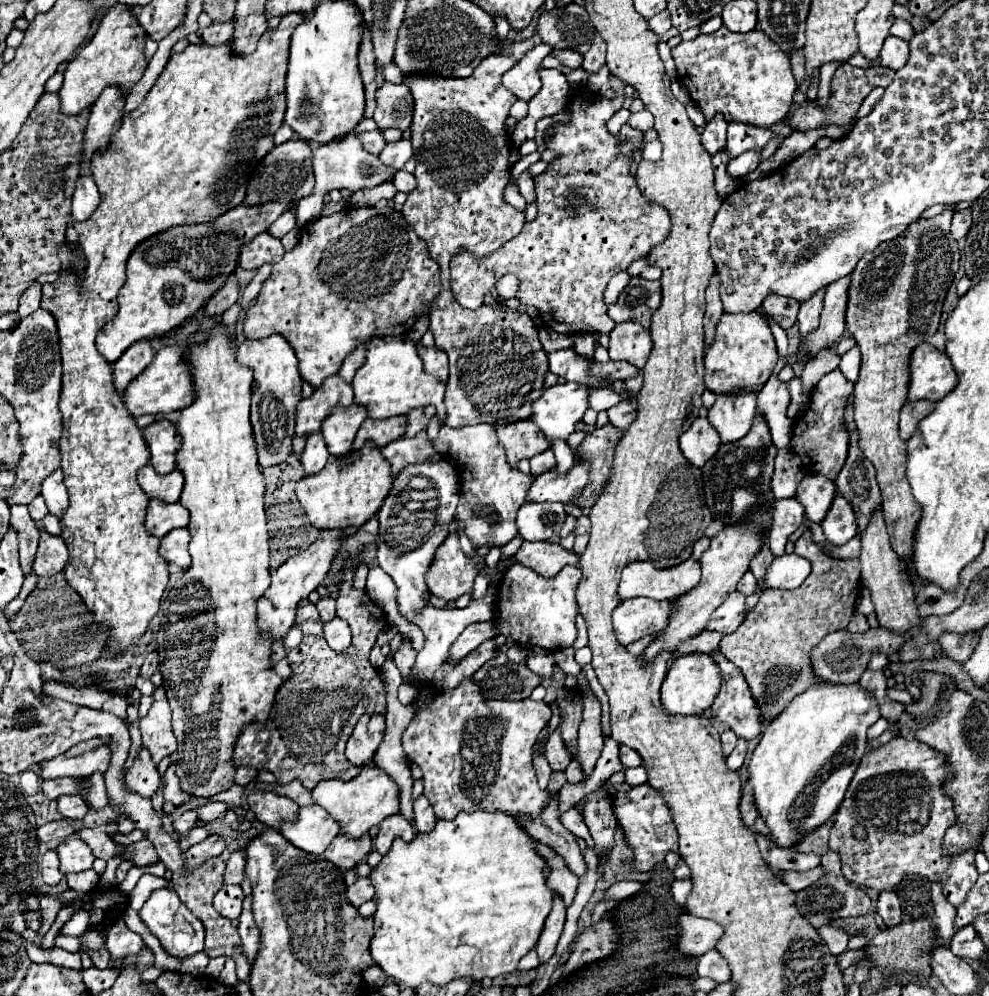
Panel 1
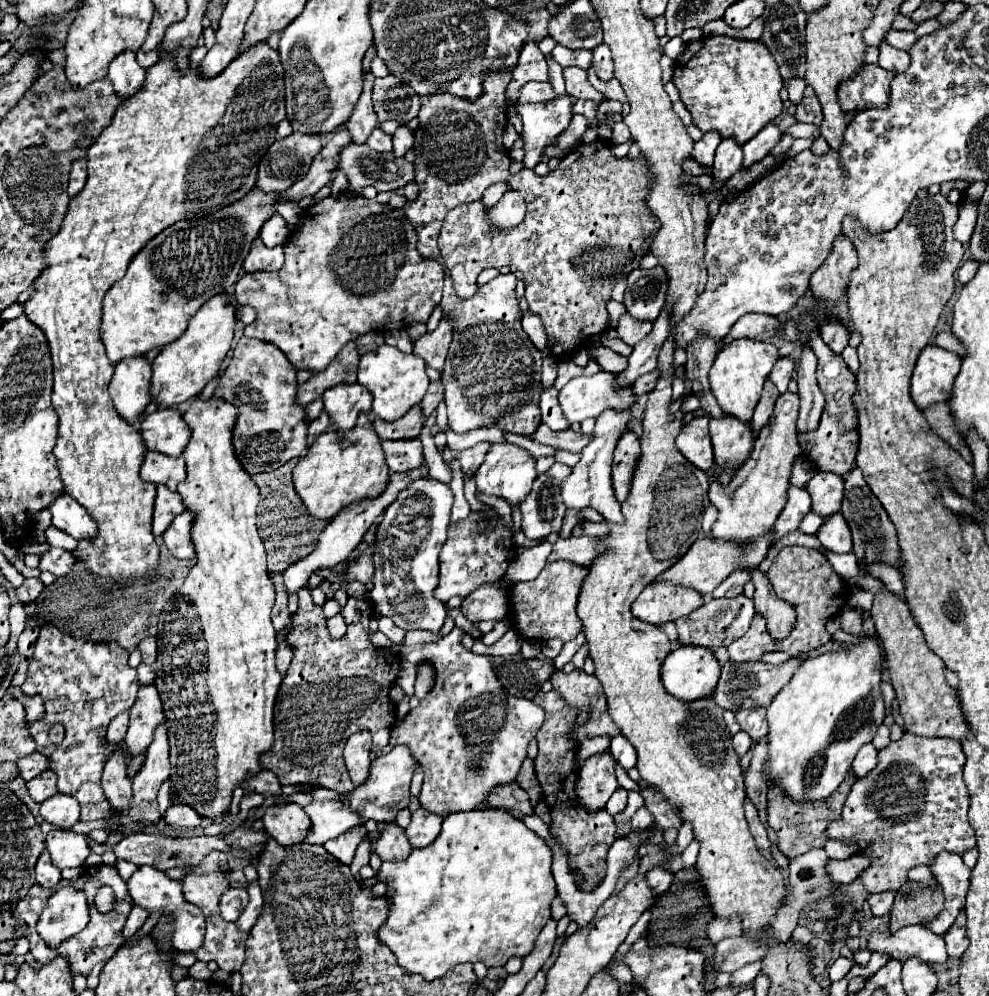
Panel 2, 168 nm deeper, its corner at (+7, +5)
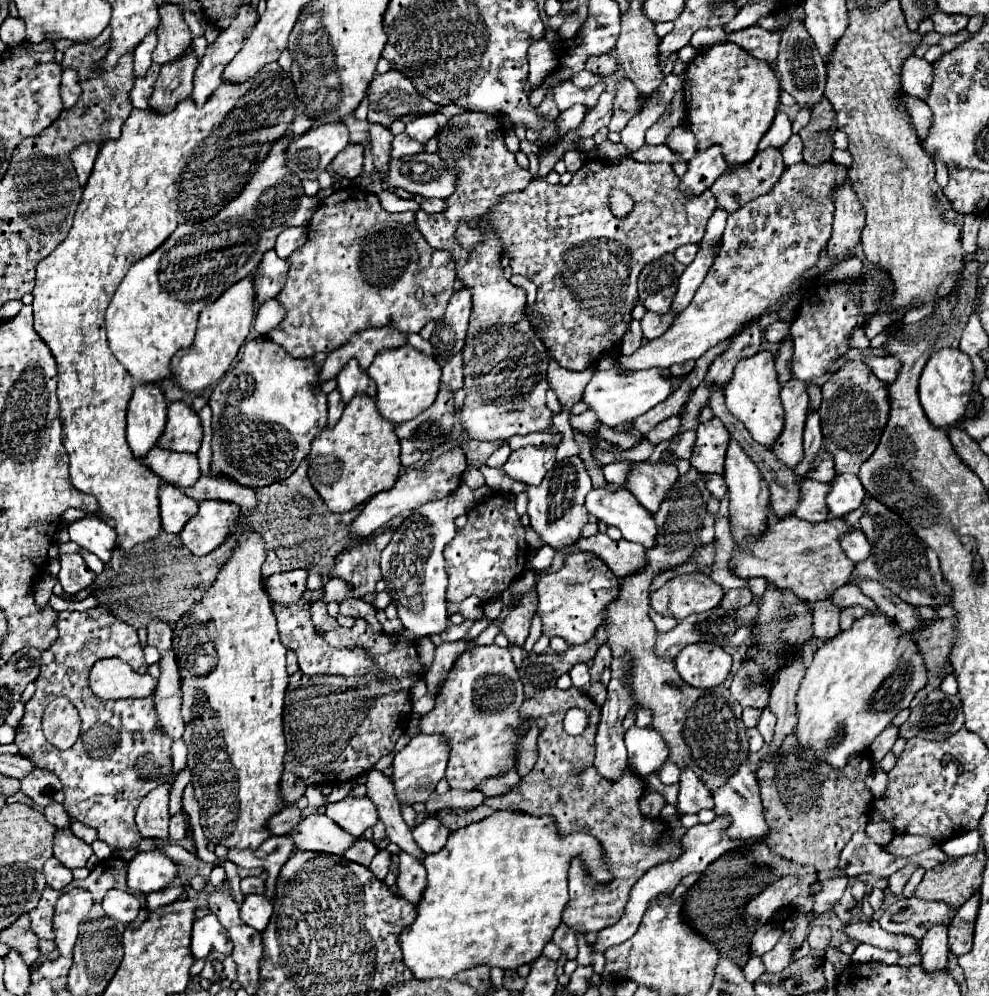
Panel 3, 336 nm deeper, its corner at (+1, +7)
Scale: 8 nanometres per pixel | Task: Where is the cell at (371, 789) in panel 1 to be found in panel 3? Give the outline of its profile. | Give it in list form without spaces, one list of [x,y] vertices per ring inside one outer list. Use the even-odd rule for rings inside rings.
[[[416,734],[410,738],[408,746],[394,756],[394,790],[400,804],[426,802],[428,796],[436,790],[436,784],[444,778],[448,766],[448,744],[440,734]]]

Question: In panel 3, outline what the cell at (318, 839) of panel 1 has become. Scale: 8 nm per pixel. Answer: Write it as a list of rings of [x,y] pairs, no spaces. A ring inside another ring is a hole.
[[[346,796],[336,804],[328,804],[326,816],[332,818],[338,826],[342,826],[348,834],[356,838],[362,836],[368,828],[372,828],[378,822],[376,806],[368,796],[364,798]]]

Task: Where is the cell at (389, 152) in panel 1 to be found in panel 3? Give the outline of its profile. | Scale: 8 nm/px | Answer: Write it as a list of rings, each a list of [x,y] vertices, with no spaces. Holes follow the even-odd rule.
[[[428,114],[424,118],[416,118],[416,120],[412,120],[412,122],[406,124],[406,134],[410,138],[422,142],[422,144],[428,142],[430,138],[434,138],[438,132],[440,132],[440,126],[436,124],[436,120],[434,120],[432,114]]]

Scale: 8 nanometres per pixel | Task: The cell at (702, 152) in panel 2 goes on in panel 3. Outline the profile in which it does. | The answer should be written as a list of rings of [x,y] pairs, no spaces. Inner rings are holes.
[[[720,146],[702,150],[688,162],[688,172],[680,178],[680,190],[684,190],[684,194],[700,194],[708,190],[726,168],[728,164],[720,154]]]

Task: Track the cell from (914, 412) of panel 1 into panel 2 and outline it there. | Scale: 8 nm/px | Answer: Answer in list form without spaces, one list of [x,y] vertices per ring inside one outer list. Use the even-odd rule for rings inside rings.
[[[944,402],[932,404],[926,410],[922,410],[922,416],[928,420],[930,430],[942,438],[952,450],[956,450],[966,462],[972,462],[972,453],[970,448],[966,446],[966,442],[960,440],[960,436],[956,434],[954,426],[952,426],[952,416],[950,416],[950,408]]]

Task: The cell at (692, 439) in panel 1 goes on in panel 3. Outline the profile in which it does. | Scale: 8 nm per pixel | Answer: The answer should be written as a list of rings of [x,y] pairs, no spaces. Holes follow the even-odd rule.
[[[720,418],[702,422],[698,426],[698,440],[690,458],[692,466],[702,474],[712,474],[712,472],[722,474],[728,442],[730,442],[730,434],[720,422]]]

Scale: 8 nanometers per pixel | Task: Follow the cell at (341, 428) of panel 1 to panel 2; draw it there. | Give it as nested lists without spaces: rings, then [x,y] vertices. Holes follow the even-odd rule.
[[[338,384],[324,392],[324,410],[330,416],[332,426],[336,426],[336,434],[344,436],[354,428],[360,414],[370,416],[372,396],[360,384]]]

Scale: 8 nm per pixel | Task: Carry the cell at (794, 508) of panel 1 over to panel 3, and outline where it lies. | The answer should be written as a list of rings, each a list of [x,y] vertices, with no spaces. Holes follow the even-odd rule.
[[[804,480],[802,482],[802,502],[796,508],[796,516],[808,522],[824,522],[830,516],[830,510],[826,506],[826,494],[830,490],[830,484],[822,484],[816,480]]]

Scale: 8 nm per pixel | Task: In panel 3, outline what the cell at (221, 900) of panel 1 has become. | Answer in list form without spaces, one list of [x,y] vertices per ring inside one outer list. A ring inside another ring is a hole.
[[[250,894],[244,898],[240,906],[240,918],[244,924],[252,926],[254,930],[264,932],[270,922],[270,916],[272,916],[272,902],[266,896]]]

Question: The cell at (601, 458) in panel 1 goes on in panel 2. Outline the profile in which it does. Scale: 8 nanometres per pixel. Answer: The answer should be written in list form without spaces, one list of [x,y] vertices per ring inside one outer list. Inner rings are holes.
[[[626,430],[614,450],[614,462],[612,462],[612,488],[618,502],[624,502],[630,490],[630,478],[634,472],[634,462],[640,456],[640,442],[638,436],[630,430]]]

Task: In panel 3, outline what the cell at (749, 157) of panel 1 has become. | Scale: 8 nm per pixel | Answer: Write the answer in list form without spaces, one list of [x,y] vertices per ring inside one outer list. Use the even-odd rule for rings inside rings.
[[[778,110],[776,112],[776,118],[774,118],[774,122],[770,126],[770,130],[760,140],[758,150],[766,150],[770,146],[772,148],[780,148],[780,146],[784,146],[788,142],[790,136],[792,136],[792,122],[790,122],[790,118],[788,118],[786,112]]]

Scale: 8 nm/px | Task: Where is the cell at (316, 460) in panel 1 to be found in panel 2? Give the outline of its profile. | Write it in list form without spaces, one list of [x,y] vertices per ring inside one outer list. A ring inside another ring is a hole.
[[[322,412],[314,422],[310,422],[310,426],[308,426],[308,446],[312,446],[312,442],[328,428],[328,424],[330,424],[330,418],[328,418],[328,414],[326,412]]]

